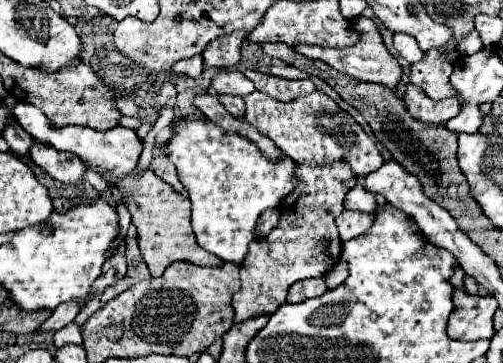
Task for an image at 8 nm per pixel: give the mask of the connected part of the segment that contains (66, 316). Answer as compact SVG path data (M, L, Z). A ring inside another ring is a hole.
M70 300L70 302L64 302L64 304L60 304L54 312L52 312L52 316L46 320L46 324L42 324L42 330L60 330L60 328L64 328L66 324L70 324L70 322L74 322L74 318L76 318L76 314L80 312L80 308L82 308L82 304L78 304L78 300Z

